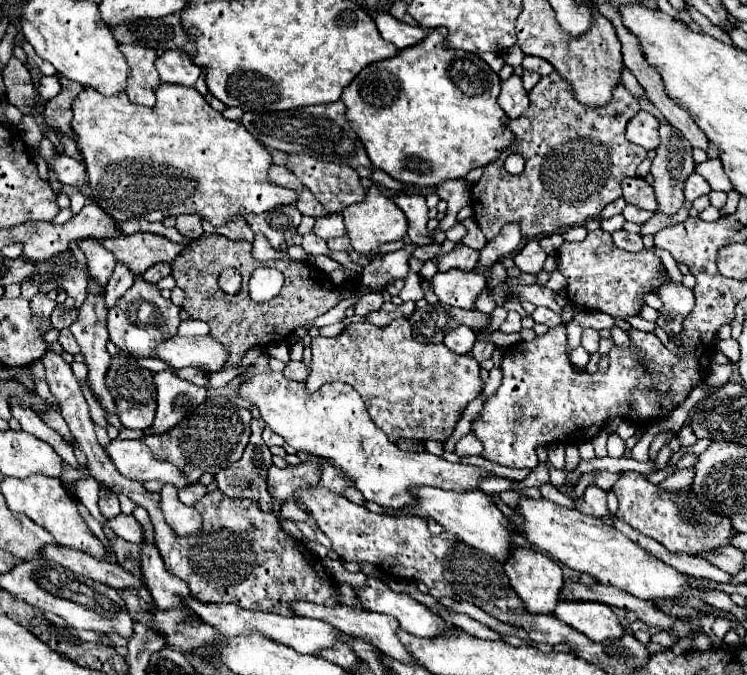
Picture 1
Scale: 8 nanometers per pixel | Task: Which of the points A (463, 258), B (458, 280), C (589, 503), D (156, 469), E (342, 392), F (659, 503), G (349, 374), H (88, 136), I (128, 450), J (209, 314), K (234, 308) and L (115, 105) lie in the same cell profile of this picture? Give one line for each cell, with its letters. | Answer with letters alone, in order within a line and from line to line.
A
B
C
D I
E
F
G
H L
J K

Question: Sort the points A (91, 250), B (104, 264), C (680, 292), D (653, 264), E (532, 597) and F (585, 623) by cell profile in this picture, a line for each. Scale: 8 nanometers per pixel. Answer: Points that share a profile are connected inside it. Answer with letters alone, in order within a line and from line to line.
A B
C
D
E
F

